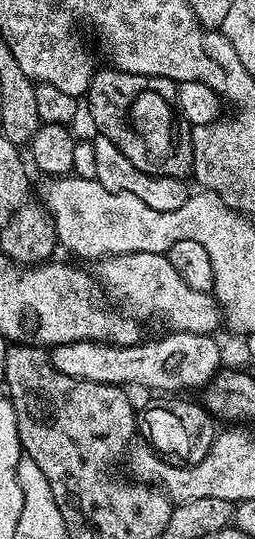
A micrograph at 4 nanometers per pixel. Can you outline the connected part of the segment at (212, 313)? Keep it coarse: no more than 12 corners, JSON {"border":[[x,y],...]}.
{"border":[[167,254],[106,255],[100,286],[172,331],[222,327],[215,294],[190,289]]}

